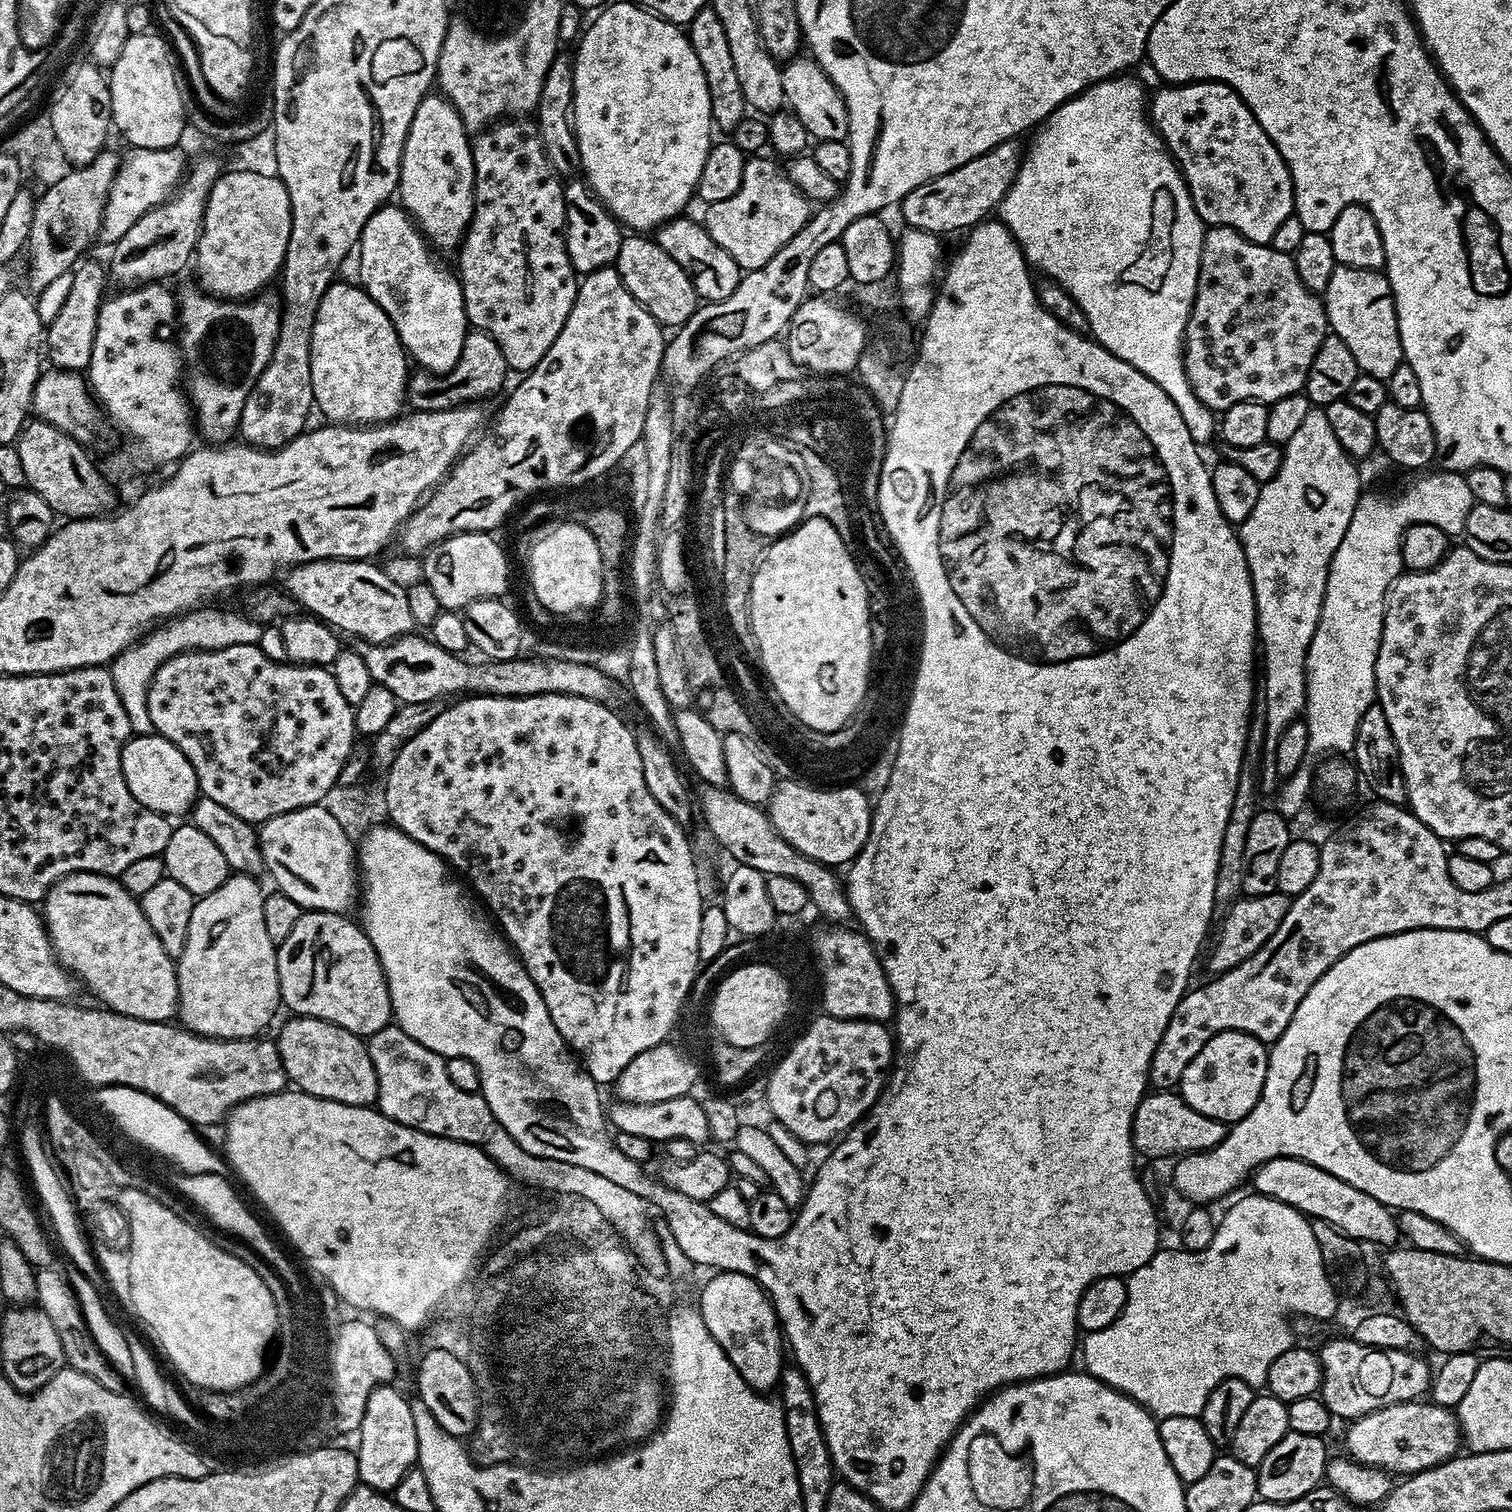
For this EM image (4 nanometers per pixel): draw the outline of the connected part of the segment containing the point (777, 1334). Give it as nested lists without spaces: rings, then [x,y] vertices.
[[[716,1272],[704,1284],[704,1289],[700,1292],[700,1301],[698,1301],[698,1307],[700,1310],[700,1317],[706,1322],[706,1330],[710,1330],[710,1334],[713,1337],[719,1337],[720,1343],[724,1344],[724,1348],[727,1348],[727,1357],[733,1363],[734,1370],[738,1370],[738,1374],[742,1374],[742,1378],[746,1378],[748,1385],[756,1392],[763,1392],[765,1394],[771,1393],[771,1388],[775,1389],[780,1383],[781,1372],[786,1367],[786,1361],[784,1361],[784,1352],[786,1356],[786,1344],[782,1339],[782,1329],[780,1327],[780,1321],[776,1319],[776,1310],[772,1307],[772,1301],[768,1299],[767,1292],[761,1288],[760,1283],[753,1278],[753,1276],[747,1276],[746,1274],[738,1274],[737,1272]]]

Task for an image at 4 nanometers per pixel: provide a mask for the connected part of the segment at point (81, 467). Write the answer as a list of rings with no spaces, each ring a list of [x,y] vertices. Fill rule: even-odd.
[[[39,418],[29,419],[14,443],[21,458],[24,473],[26,473],[27,487],[31,491],[42,494],[42,498],[46,498],[52,511],[61,517],[86,520],[90,516],[102,516],[111,513],[117,507],[116,492],[108,485],[107,478],[109,479],[109,477],[103,471],[100,473],[96,469],[96,464],[92,461],[91,454],[88,453],[91,451],[85,445],[78,443],[70,434],[58,430],[58,426]]]

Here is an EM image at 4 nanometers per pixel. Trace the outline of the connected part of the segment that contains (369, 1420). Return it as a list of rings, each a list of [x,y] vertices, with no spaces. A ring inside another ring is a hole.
[[[380,1385],[367,1398],[366,1414],[357,1431],[356,1461],[361,1483],[376,1491],[391,1492],[398,1482],[415,1467],[417,1458],[417,1434],[411,1401],[394,1387]]]

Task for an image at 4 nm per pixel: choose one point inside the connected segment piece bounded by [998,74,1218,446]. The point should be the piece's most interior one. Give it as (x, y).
(1098, 204)

